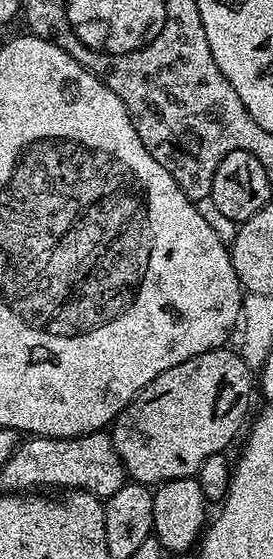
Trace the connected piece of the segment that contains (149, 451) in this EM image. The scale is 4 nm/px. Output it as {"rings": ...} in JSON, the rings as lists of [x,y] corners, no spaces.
{"rings":[[[230,347],[204,351],[176,367],[168,367],[148,383],[119,411],[109,430],[110,441],[120,455],[127,478],[139,485],[157,487],[172,479],[198,474],[208,455],[226,453],[234,436],[241,434],[242,420],[250,409],[250,369],[246,361]]]}

